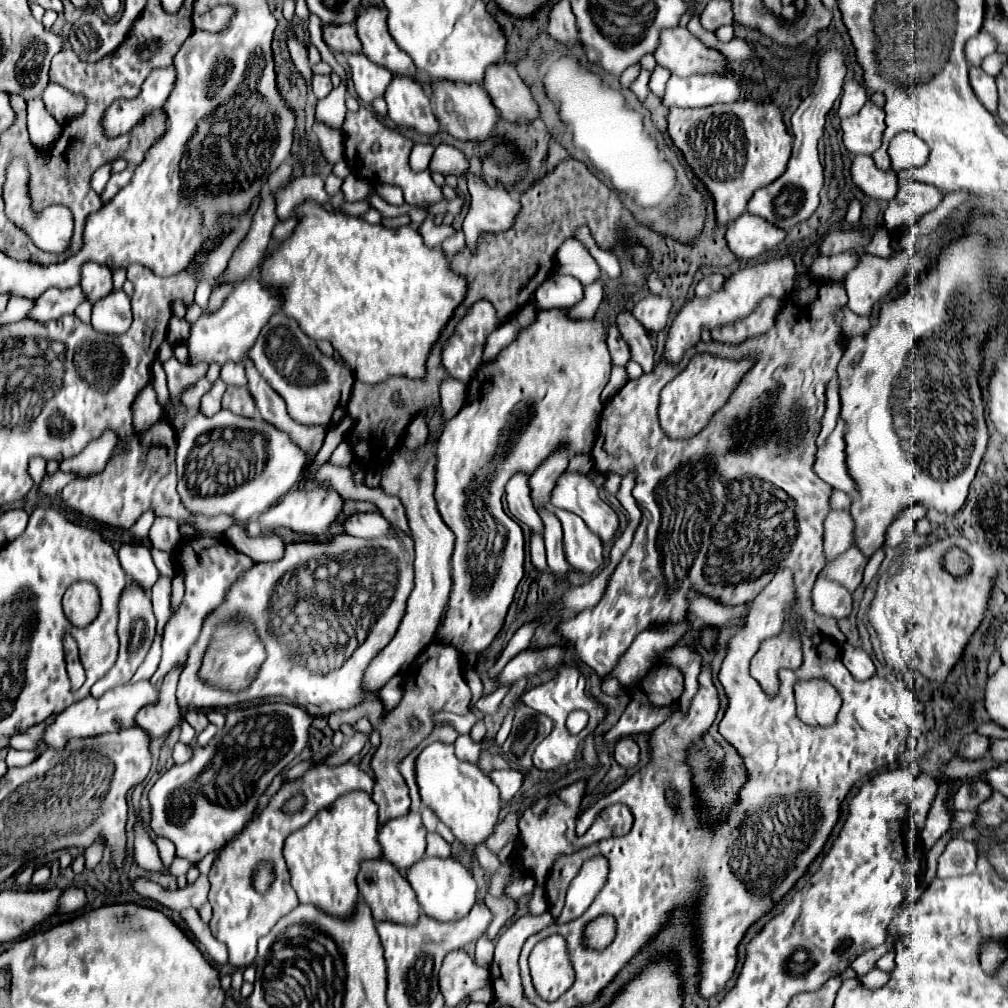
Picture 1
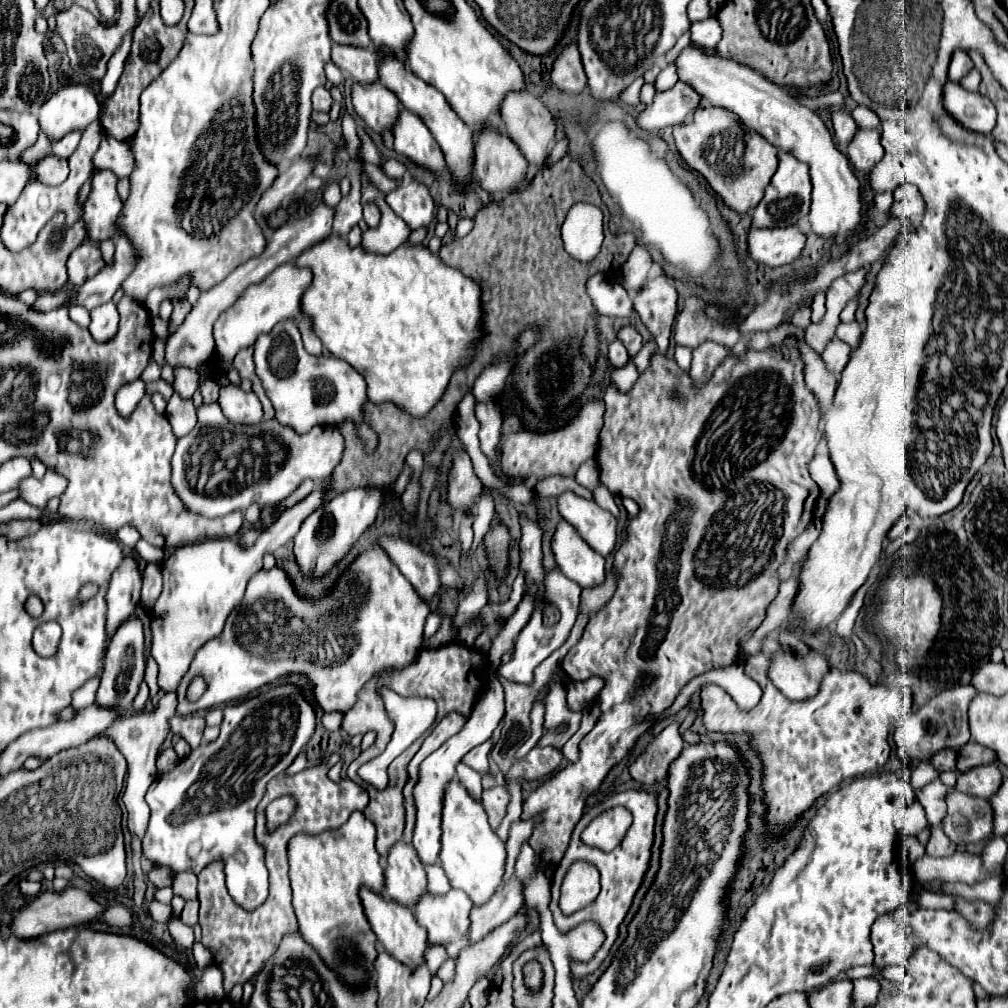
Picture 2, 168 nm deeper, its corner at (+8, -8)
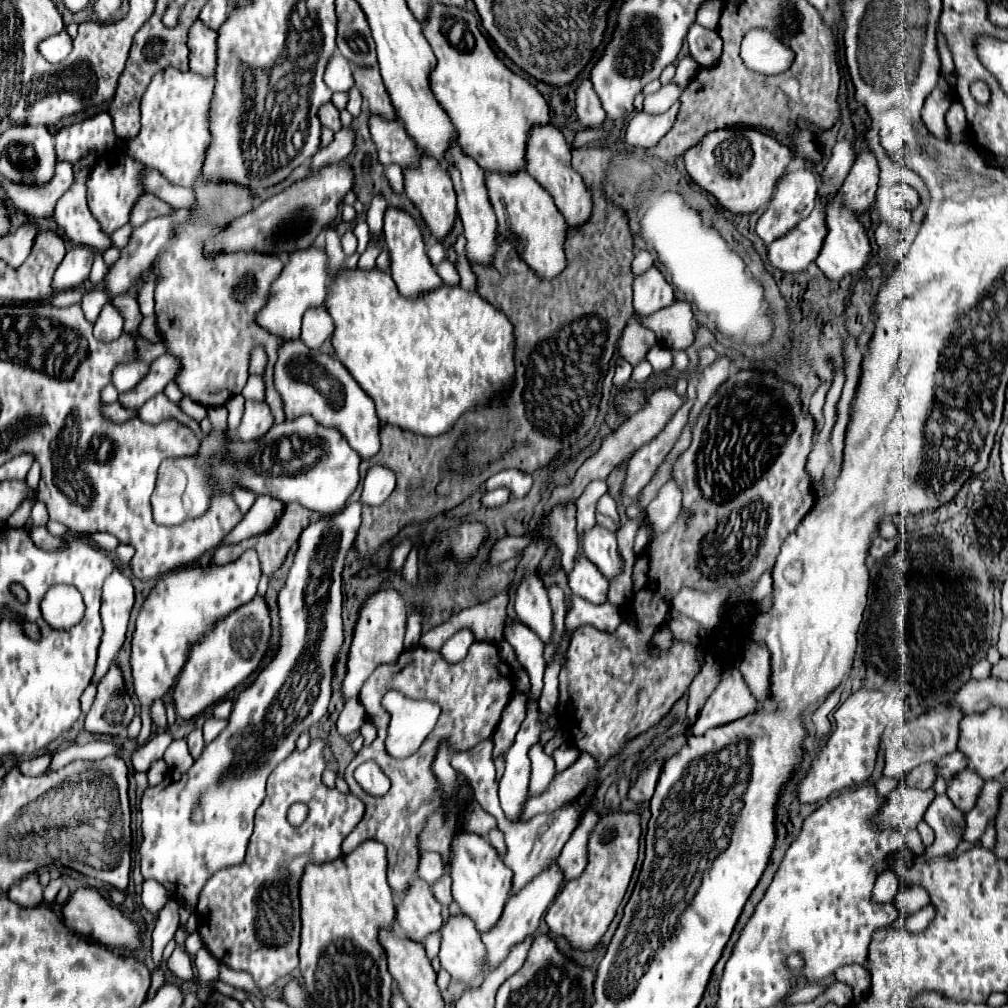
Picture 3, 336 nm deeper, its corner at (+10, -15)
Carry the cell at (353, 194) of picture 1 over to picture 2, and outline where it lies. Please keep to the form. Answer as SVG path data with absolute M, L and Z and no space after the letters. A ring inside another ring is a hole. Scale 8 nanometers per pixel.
M319 204L315 206L307 216L303 218L291 218L287 224L283 224L281 228L277 228L271 236L271 240L267 242L265 250L247 260L245 264L241 264L239 268L235 268L227 280L223 280L221 284L213 286L209 292L203 292L199 302L193 306L193 310L187 314L185 322L167 338L165 342L165 360L171 368L175 366L187 366L187 368L197 368L203 360L211 358L211 330L213 330L213 322L219 318L219 314L223 310L227 310L231 304L235 304L235 300L251 286L251 284L261 284L275 268L279 268L285 262L295 260L295 256L299 256L303 250L311 248L313 244L321 242L323 238L327 238L327 234L331 234L331 226L333 226L333 218L335 218L335 208L327 206L327 204Z

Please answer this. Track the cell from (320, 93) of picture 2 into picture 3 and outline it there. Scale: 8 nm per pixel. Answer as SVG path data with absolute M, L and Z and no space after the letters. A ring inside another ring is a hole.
M325 103L319 111L319 119L323 123L323 127L329 127L331 131L339 131L343 125L341 125L341 119L339 119L339 111L335 109L333 103Z

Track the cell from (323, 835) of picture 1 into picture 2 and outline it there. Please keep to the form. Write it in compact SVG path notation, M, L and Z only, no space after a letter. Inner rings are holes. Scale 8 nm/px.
M353 812L347 824L337 830L293 836L287 850L293 908L303 938L349 984L361 984L373 978L377 938L363 914L357 894L361 884L375 892L383 890L383 868L375 850L375 826L371 820L367 820L363 812Z

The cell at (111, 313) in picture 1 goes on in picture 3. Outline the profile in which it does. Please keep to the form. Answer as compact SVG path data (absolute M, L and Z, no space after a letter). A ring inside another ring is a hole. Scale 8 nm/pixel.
M105 305L95 321L95 337L101 341L119 339L123 333L123 317L113 305Z

